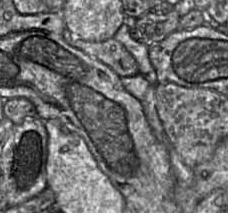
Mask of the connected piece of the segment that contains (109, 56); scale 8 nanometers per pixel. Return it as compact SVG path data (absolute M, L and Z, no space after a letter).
M65 28L65 38L69 44L109 66L120 77L139 73L138 64L130 52L115 38L91 42L72 37Z

